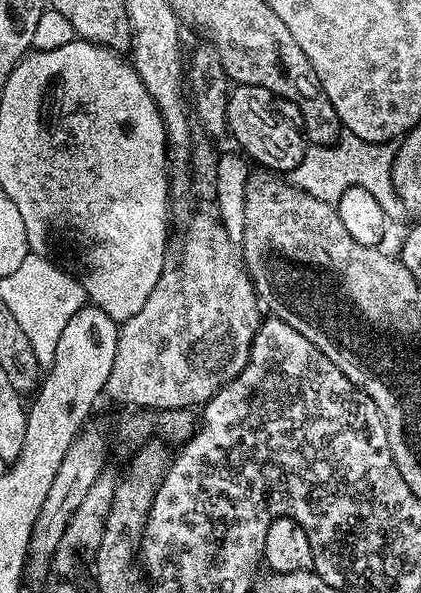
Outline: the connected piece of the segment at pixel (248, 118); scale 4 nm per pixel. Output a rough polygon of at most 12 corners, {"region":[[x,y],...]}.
{"region":[[234,85],[227,130],[244,157],[292,172],[307,142],[265,103],[267,88]]}

